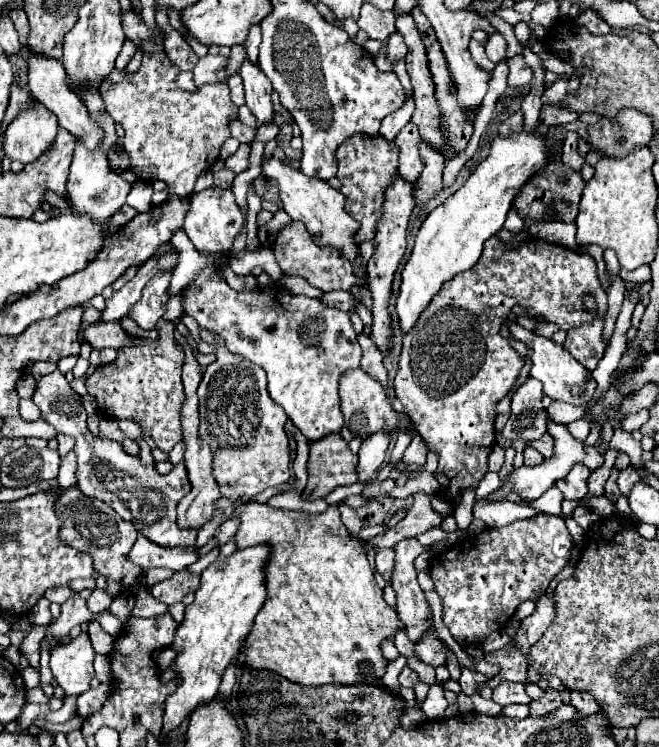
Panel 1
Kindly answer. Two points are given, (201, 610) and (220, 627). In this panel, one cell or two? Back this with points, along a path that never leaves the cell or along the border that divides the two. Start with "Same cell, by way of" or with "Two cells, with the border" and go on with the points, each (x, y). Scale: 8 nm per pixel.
Same cell, by way of (207, 620)

